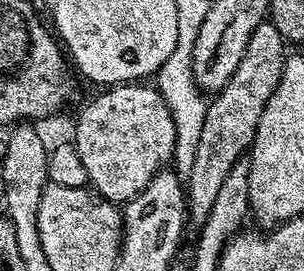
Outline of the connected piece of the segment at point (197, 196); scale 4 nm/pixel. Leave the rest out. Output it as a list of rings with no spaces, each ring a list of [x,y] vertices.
[[[272,21],[258,24],[258,28],[254,28],[254,36],[250,36],[250,44],[246,44],[246,52],[242,52],[242,61],[238,63],[238,68],[234,68],[234,76],[230,76],[224,89],[213,97],[216,99],[208,102],[206,124],[198,140],[194,168],[186,175],[187,221],[191,225],[193,222],[193,227],[200,227],[206,216],[210,216],[210,208],[214,208],[214,200],[230,168],[234,168],[239,158],[251,151],[252,141],[258,132],[258,120],[262,120],[262,112],[266,112],[266,104],[270,96],[274,96],[274,88],[278,88],[284,71],[284,49],[284,37],[278,28],[274,28]]]

